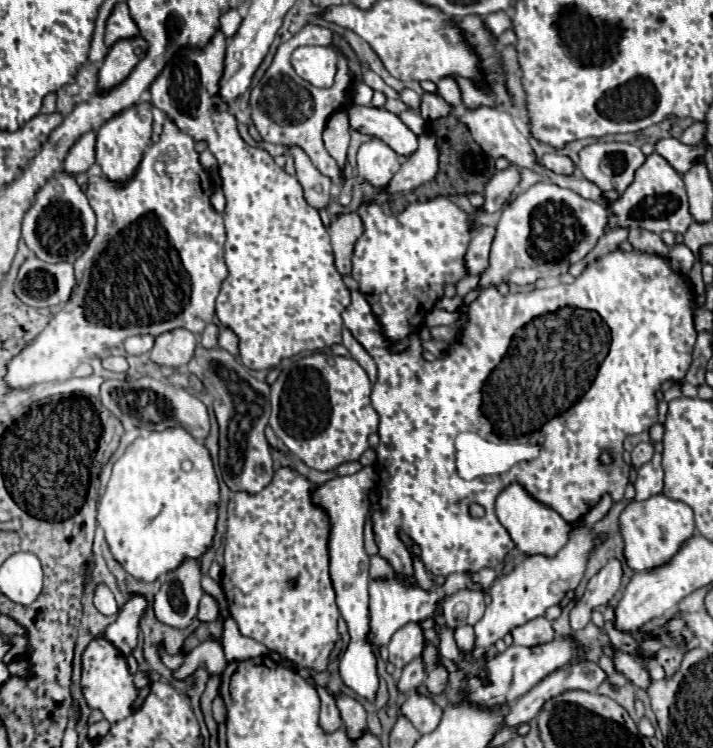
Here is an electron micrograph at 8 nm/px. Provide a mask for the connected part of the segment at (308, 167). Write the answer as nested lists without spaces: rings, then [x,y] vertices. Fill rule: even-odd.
[[[289,146],[289,154],[295,160],[295,170],[297,170],[297,180],[305,190],[305,200],[309,206],[321,210],[329,202],[329,186],[331,180],[323,176],[313,164],[311,158],[299,148],[299,146]]]

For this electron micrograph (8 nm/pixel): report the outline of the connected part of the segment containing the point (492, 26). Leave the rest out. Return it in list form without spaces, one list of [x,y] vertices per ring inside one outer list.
[[[493,12],[493,16],[487,16],[483,22],[493,36],[499,36],[507,28],[511,28],[511,18],[507,16],[507,12]]]

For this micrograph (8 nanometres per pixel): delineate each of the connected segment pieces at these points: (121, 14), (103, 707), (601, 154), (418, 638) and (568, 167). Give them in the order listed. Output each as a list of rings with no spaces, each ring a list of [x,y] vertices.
[[[127,2],[115,4],[109,20],[107,20],[107,30],[105,30],[105,44],[113,46],[119,38],[135,38],[137,36],[137,26],[127,14]]]
[[[95,638],[87,646],[83,654],[83,672],[81,672],[81,688],[83,698],[91,708],[97,708],[103,712],[103,716],[113,724],[123,718],[127,718],[133,712],[133,702],[137,700],[137,686],[133,682],[133,674],[129,672],[129,666],[125,662],[125,656],[117,652],[113,644],[109,644],[105,638]]]
[[[595,142],[579,152],[579,170],[603,192],[625,192],[635,172],[643,166],[645,154],[639,146],[625,142]]]
[[[405,624],[405,628],[393,634],[389,642],[389,660],[395,664],[397,670],[405,668],[413,658],[421,656],[425,650],[425,636],[419,624]]]
[[[545,154],[541,164],[555,174],[573,174],[573,162],[563,154]]]

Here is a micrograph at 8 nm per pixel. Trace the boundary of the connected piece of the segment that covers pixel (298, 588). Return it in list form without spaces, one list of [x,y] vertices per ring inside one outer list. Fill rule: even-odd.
[[[283,466],[275,470],[271,484],[261,492],[237,492],[233,496],[227,508],[229,518],[221,588],[227,598],[229,614],[243,636],[265,644],[271,652],[293,660],[299,668],[325,670],[329,654],[339,640],[339,608],[335,604],[335,590],[329,576],[331,522],[327,512],[311,500],[315,488],[317,484],[309,482],[297,470]]]

